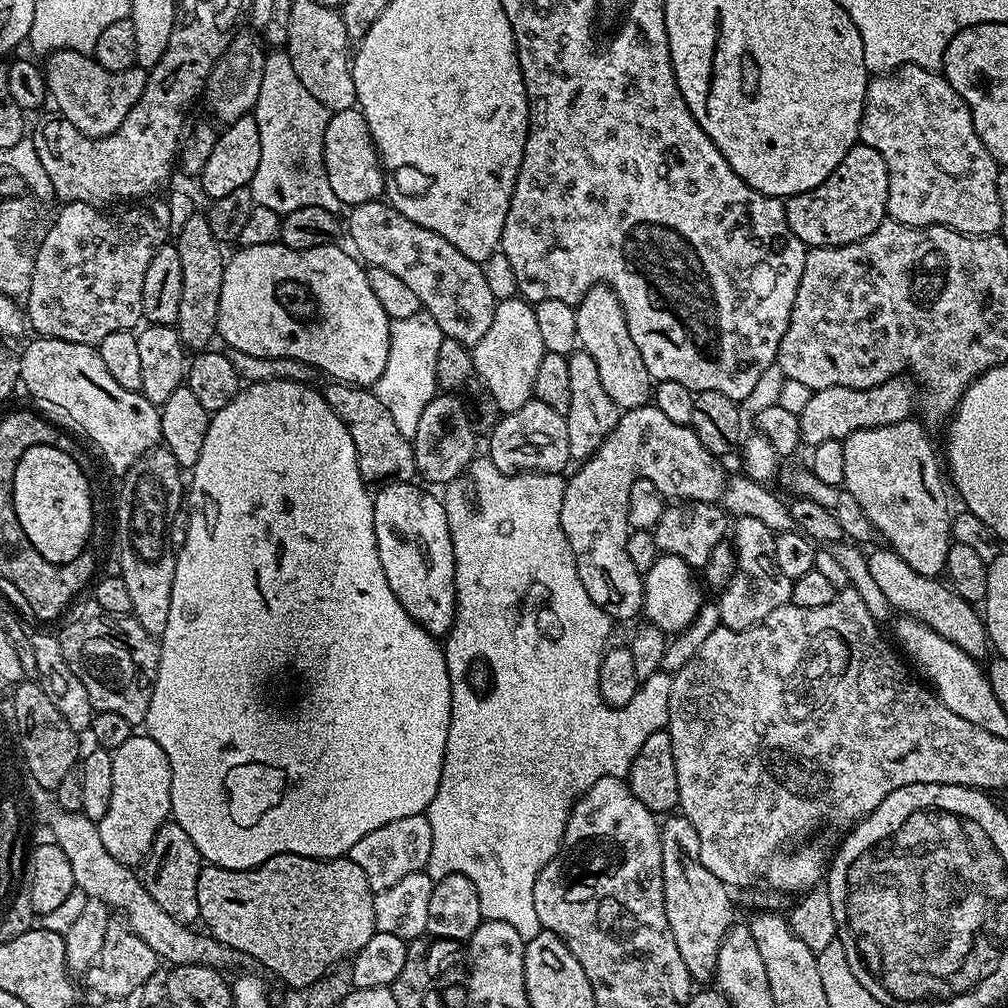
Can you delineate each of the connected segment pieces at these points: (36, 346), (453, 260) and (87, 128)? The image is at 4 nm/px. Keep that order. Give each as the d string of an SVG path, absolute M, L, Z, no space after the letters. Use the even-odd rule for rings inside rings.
M32 338L18 359L18 380L22 388L34 399L61 408L96 443L105 462L117 474L127 472L140 456L161 443L159 407L147 400L143 392L131 392L126 386L118 386L118 382L106 374L106 366L93 345Z
M383 199L355 205L346 216L346 236L352 239L355 255L365 265L390 270L402 278L414 294L418 294L420 306L438 322L444 337L462 342L469 350L482 342L490 322L494 322L494 310L498 301L490 294L481 261L466 258L462 250L450 246L442 234L410 222L391 204ZM356 247L356 248L355 248Z
M65 48L51 53L47 60L48 65L45 63L42 71L44 80L48 84L48 95L51 103L56 103L56 108L60 111L57 113L63 119L69 120L73 126L82 130L82 134L87 136L99 138L109 136L111 132L118 130L118 126L122 126L122 122L126 122L126 114L130 114L130 110L134 110L138 98L142 98L142 90L148 81L148 72L139 66L121 72L106 70L106 66L102 66L91 55Z

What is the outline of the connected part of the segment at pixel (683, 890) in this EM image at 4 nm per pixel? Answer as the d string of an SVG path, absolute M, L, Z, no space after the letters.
M672 814L665 820L668 821L663 821L663 823L660 824L660 841L662 842L662 882L664 883L666 922L670 922L670 931L674 934L674 943L678 946L678 954L682 954L682 962L686 962L686 970L692 975L693 981L711 981L716 975L716 967L718 966L718 950L722 946L722 942L726 938L726 934L732 929L734 923L734 917L732 917L733 893L730 891L727 884L723 884L718 878L714 878L714 874L710 874L710 870L706 870L706 866L702 866L702 854L700 853L700 843L698 842L698 830L694 830L694 826L690 826L690 822L687 818L685 818L683 814Z

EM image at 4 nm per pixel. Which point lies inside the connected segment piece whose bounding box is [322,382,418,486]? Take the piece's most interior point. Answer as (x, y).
(384, 455)

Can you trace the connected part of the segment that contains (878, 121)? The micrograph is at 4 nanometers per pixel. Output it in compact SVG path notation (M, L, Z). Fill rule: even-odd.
M904 64L894 72L887 74L876 74L868 81L866 98L864 99L864 113L860 123L859 143L870 146L886 158L886 170L888 171L888 216L905 224L908 228L929 228L931 224L940 224L943 228L952 228L955 232L964 232L967 236L990 236L999 233L1000 223L1002 222L1002 206L998 198L998 174L1001 169L996 160L986 150L982 138L974 130L974 122L966 102L950 86L950 82L939 71L923 68L917 64Z

